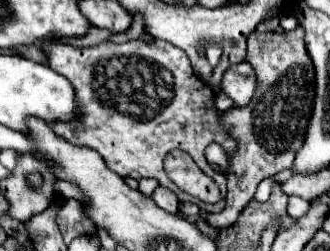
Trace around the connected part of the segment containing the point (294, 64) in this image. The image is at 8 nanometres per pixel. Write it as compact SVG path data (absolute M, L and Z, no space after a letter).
M304 28L282 34L252 32L248 36L246 60L258 76L258 86L246 108L230 108L224 112L226 118L222 118L222 124L230 130L230 136L238 140L238 152L230 158L230 174L226 176L226 208L220 214L206 214L202 218L216 230L234 226L234 220L238 220L240 212L254 198L254 192L262 180L272 178L292 166L294 154L304 142L304 132L312 112L314 68L310 56L306 54Z

